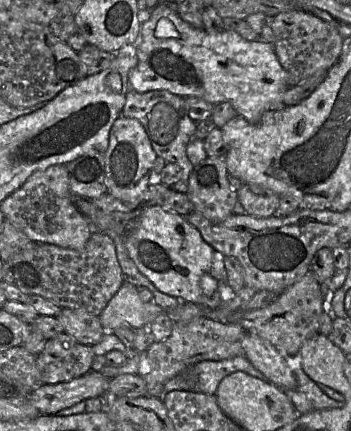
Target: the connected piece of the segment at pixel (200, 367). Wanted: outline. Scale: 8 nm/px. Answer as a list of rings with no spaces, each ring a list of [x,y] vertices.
[[[239,355],[220,361],[201,361],[189,367],[165,383],[164,394],[173,390],[182,390],[215,395],[222,379],[239,371],[270,383],[245,356]]]

